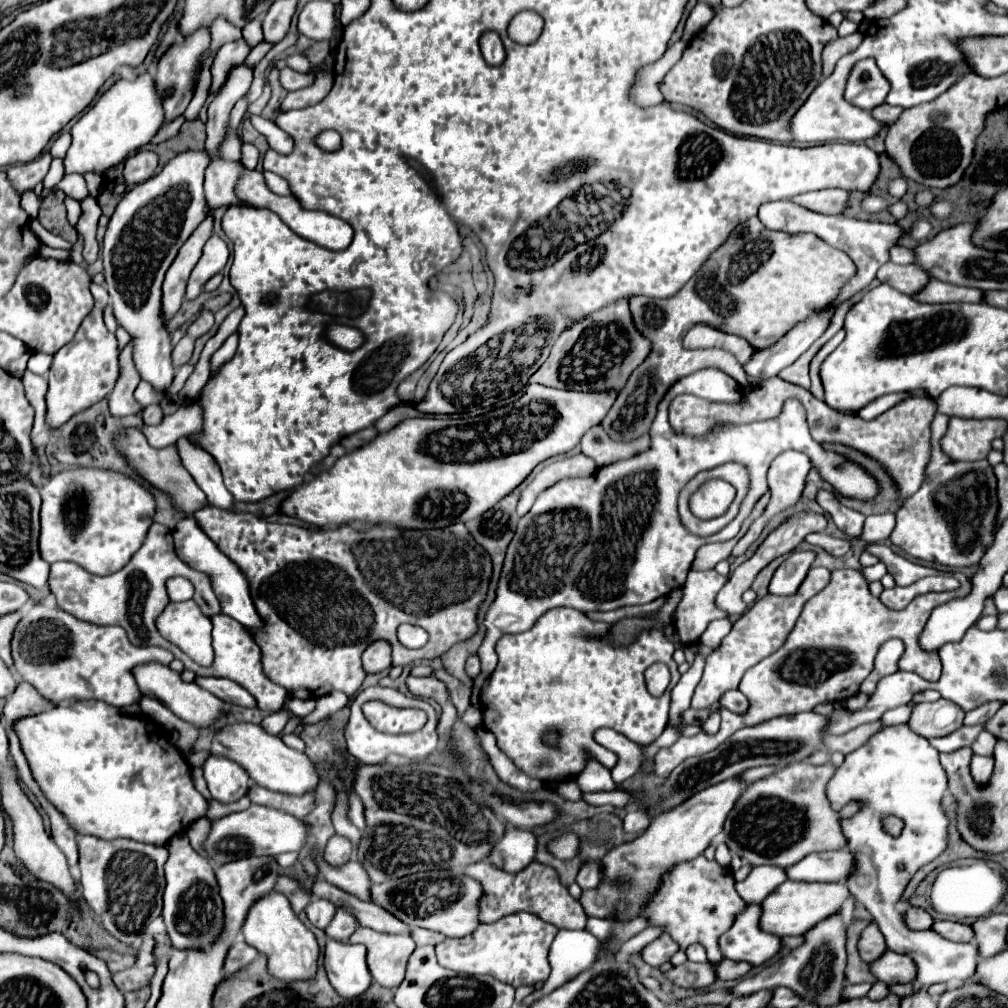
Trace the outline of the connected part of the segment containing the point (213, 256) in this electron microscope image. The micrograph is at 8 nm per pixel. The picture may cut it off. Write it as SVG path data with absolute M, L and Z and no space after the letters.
M212 234L208 242L204 244L204 252L188 280L188 288L186 288L188 300L194 300L202 292L202 286L206 280L210 280L216 272L222 272L222 268L228 262L228 256L230 252L228 252L226 242L218 234Z

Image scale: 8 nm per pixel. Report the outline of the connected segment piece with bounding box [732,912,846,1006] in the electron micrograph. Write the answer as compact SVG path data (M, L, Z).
M836 912L836 916L828 916L828 920L816 924L812 932L804 932L804 942L790 950L784 958L774 962L772 966L764 966L750 978L742 978L732 994L734 996L746 996L756 990L772 990L776 986L790 988L796 992L804 1002L812 1002L816 1006L832 1006L842 1000L842 990L846 982L846 924L842 920L842 914Z

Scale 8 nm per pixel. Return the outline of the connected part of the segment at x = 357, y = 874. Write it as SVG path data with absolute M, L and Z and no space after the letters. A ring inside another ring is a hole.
M318 858L318 874L320 878L324 878L326 882L338 886L340 890L356 896L358 900L364 902L372 902L370 898L370 880L368 874L364 872L362 864L358 860L350 860L344 866L330 866L324 862L324 858Z

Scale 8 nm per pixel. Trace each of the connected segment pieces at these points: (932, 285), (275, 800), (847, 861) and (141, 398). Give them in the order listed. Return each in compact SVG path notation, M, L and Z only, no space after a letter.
M930 280L928 288L924 292L916 292L912 296L914 300L922 304L938 304L938 302L980 302L982 290L976 288L964 288L964 286L952 286L940 280Z
M252 784L248 790L248 796L254 804L262 804L268 808L276 808L276 810L284 810L296 818L304 818L312 808L314 808L314 792L312 794L304 794L304 796L286 796L286 794L278 794L278 792L270 792L264 790L258 784Z
M850 850L836 852L814 852L786 870L790 880L808 880L808 882L836 882L848 878L852 872L852 854Z
M144 380L138 384L134 396L136 396L136 400L138 400L142 406L148 406L148 404L156 404L156 402L158 402L156 390L154 390L148 382L144 382Z

